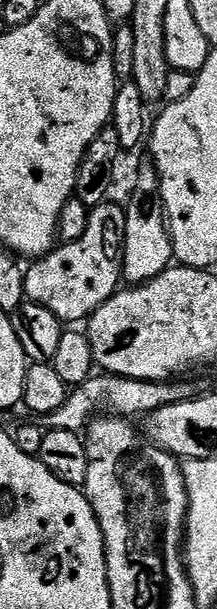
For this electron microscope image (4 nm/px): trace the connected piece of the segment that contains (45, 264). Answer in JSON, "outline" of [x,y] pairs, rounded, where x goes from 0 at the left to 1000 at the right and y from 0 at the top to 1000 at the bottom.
{"outline":[[[479,333],[433,338],[373,392],[240,407],[217,420],[175,424],[147,433],[161,435],[147,442],[120,443],[120,493],[244,511],[281,529],[396,529],[553,473],[558,391],[576,379],[581,351],[585,345],[562,337]]]}

